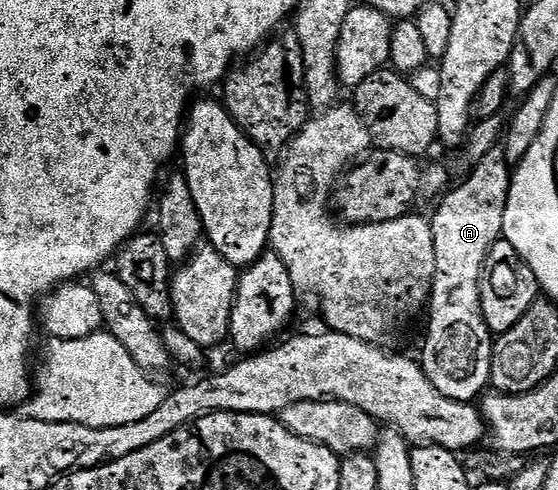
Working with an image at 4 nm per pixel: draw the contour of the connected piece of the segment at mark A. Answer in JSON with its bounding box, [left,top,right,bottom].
[421,148,513,403]

